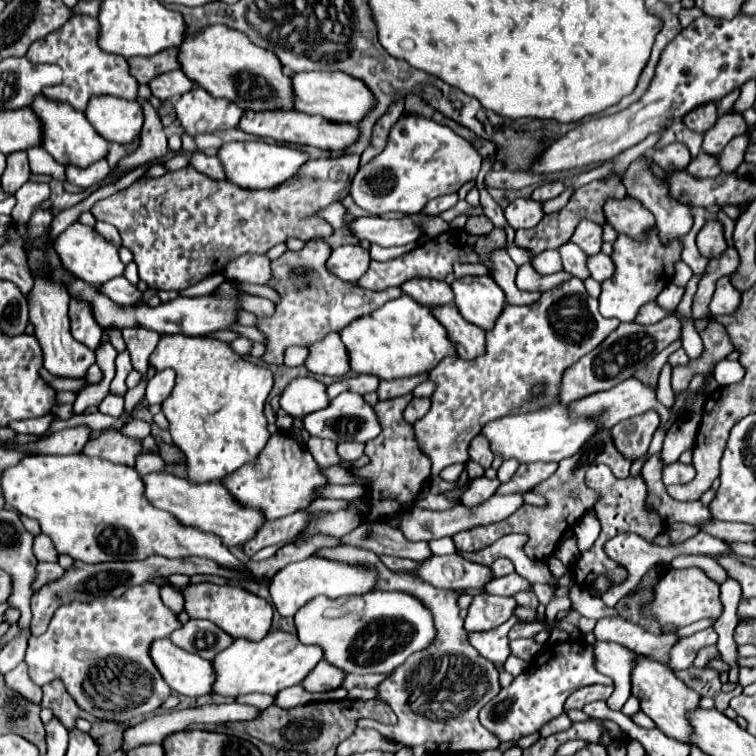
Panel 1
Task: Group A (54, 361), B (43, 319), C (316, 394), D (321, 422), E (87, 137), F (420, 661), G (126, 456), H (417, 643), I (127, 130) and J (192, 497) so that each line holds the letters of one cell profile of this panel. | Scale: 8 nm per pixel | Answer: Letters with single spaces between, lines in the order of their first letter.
A B
C
D
E
F
G
H
I
J

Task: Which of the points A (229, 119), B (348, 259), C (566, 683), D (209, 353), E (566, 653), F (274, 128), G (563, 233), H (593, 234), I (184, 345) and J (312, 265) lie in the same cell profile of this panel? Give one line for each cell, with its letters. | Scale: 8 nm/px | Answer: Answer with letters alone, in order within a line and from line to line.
A
B
C E
D I
F
G
H
J

